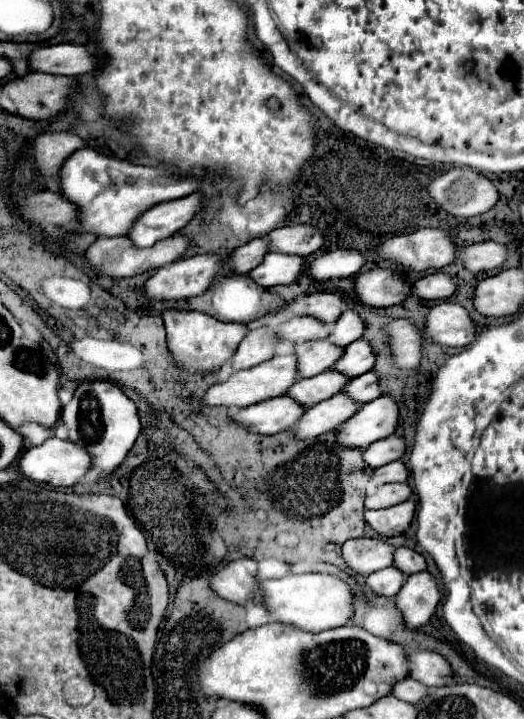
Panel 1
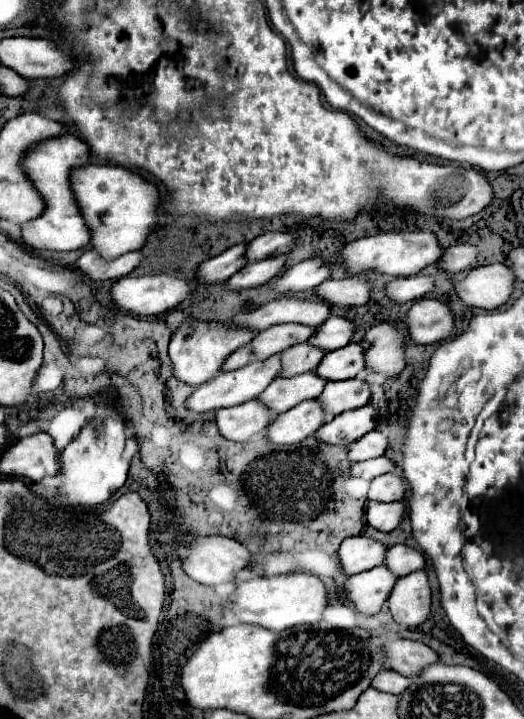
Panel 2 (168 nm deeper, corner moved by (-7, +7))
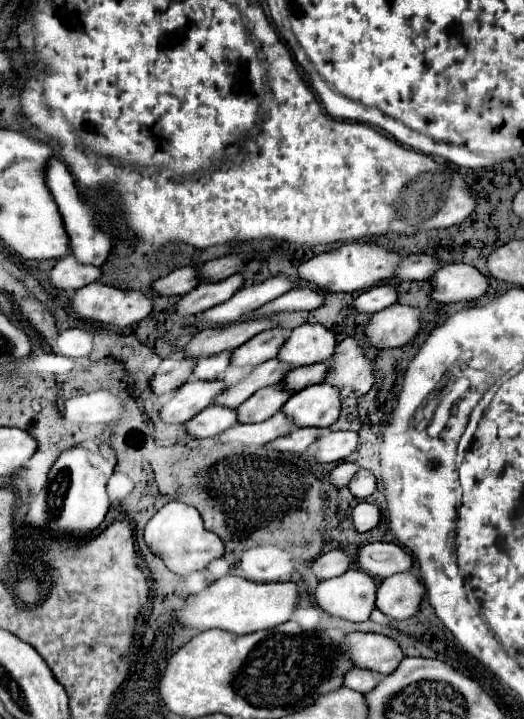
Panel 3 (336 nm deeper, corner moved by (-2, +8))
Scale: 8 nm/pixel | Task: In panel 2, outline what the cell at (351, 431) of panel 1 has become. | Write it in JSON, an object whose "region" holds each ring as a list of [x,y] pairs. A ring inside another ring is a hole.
{"region":[[[365,405],[361,409],[337,415],[333,421],[321,425],[313,437],[329,445],[349,445],[355,439],[369,433],[371,429],[375,429],[375,423],[377,423],[377,409],[373,405]]]}

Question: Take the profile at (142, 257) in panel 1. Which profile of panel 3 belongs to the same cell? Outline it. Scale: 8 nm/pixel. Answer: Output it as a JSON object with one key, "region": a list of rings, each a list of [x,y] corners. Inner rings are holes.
{"region":[[[68,254],[66,258],[60,258],[58,264],[50,270],[52,286],[62,290],[78,290],[86,284],[96,282],[100,276],[102,276],[102,268],[76,262],[72,254]]]}

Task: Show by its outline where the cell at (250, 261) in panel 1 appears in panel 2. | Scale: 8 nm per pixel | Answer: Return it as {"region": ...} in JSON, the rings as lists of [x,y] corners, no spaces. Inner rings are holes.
{"region":[[[233,245],[221,255],[207,259],[197,269],[197,279],[213,285],[213,283],[225,283],[233,273],[237,273],[241,267],[245,267],[245,245]]]}

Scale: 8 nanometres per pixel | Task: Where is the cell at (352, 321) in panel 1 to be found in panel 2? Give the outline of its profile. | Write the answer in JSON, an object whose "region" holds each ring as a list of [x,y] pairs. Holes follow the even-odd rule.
{"region":[[[331,315],[329,319],[325,319],[325,323],[315,327],[315,333],[309,337],[307,343],[321,351],[333,351],[345,347],[351,341],[351,337],[353,337],[353,323],[347,321],[345,317]]]}

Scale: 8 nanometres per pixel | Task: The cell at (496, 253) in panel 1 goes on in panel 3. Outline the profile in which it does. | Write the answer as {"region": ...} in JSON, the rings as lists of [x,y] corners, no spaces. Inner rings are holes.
{"region":[[[410,254],[400,268],[396,270],[396,278],[402,280],[430,280],[432,274],[442,266],[436,256],[430,254]]]}

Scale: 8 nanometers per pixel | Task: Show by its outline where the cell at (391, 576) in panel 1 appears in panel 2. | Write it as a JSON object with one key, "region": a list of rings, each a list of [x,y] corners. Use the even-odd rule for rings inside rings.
{"region":[[[373,567],[355,575],[349,575],[343,583],[347,601],[363,615],[377,615],[389,597],[397,577],[385,567]]]}

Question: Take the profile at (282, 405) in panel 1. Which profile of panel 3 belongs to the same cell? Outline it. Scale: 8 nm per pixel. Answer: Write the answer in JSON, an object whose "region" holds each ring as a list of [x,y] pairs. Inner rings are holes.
{"region":[[[214,404],[196,414],[196,418],[188,420],[184,428],[196,438],[214,438],[220,436],[224,430],[232,428],[234,424],[238,424],[236,410]]]}

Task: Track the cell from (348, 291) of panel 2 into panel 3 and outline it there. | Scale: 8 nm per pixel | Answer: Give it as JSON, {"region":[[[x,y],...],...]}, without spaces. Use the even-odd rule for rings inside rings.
{"region":[[[296,288],[288,294],[282,294],[268,306],[262,306],[254,312],[254,316],[270,316],[274,312],[292,312],[292,310],[316,310],[324,304],[324,296],[320,290],[312,288]]]}

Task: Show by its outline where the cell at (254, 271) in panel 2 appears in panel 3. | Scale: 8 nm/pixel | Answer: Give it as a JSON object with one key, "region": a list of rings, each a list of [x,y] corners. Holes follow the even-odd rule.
{"region":[[[232,274],[220,282],[204,282],[176,304],[176,312],[178,314],[198,314],[208,308],[214,308],[230,300],[242,288],[242,284],[244,284],[242,274]]]}

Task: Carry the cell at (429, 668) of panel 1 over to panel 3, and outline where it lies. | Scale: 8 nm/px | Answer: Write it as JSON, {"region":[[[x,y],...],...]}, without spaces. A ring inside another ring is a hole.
{"region":[[[348,634],[342,640],[342,646],[352,654],[356,666],[380,672],[384,676],[392,674],[404,658],[400,644],[382,634]]]}

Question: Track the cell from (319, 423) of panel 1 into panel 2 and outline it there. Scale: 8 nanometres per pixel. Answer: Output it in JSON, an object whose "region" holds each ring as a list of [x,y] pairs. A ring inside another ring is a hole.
{"region":[[[303,401],[297,407],[275,415],[265,429],[265,437],[275,445],[299,443],[311,437],[325,421],[327,415],[317,401]]]}

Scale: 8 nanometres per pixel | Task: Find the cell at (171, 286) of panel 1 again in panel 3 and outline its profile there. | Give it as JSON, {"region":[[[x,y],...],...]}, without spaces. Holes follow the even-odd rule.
{"region":[[[94,282],[74,292],[72,310],[86,320],[96,320],[104,324],[114,324],[118,328],[126,328],[130,324],[144,320],[154,310],[154,300],[140,290],[120,290],[114,286],[106,286],[102,282]]]}

